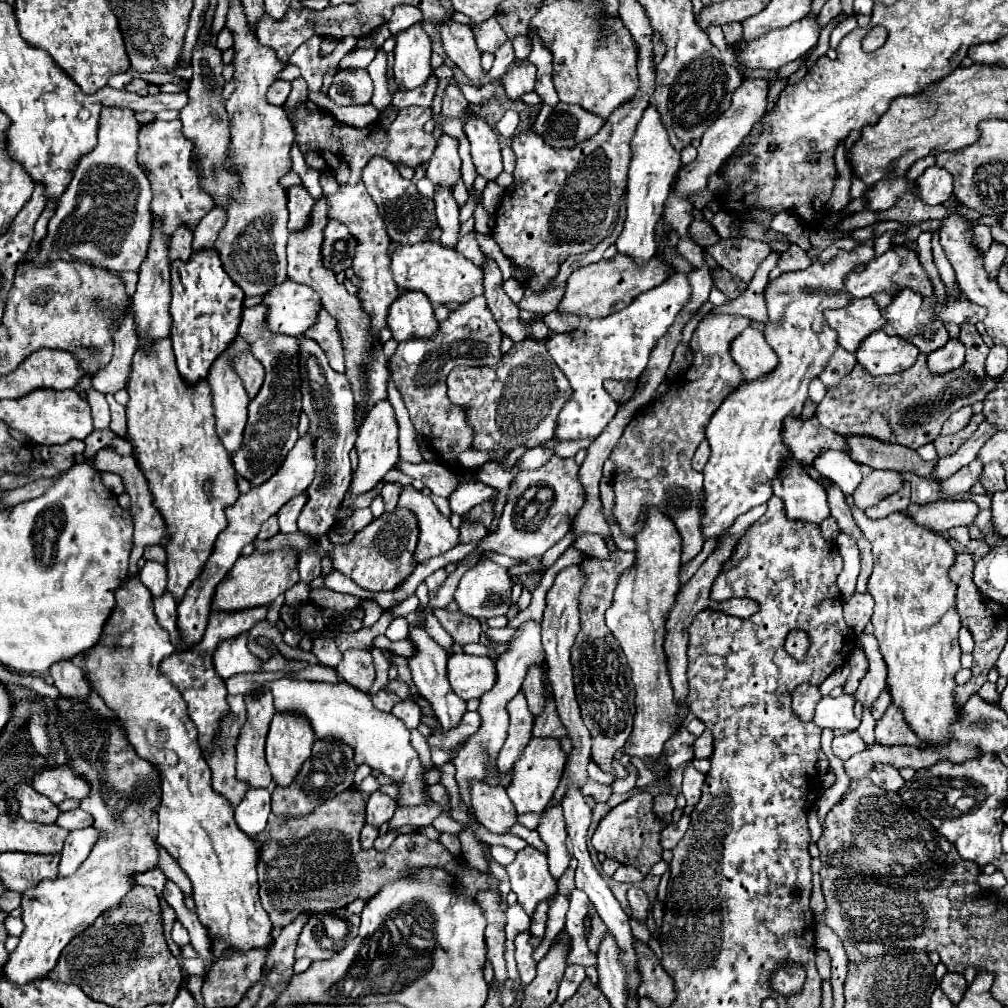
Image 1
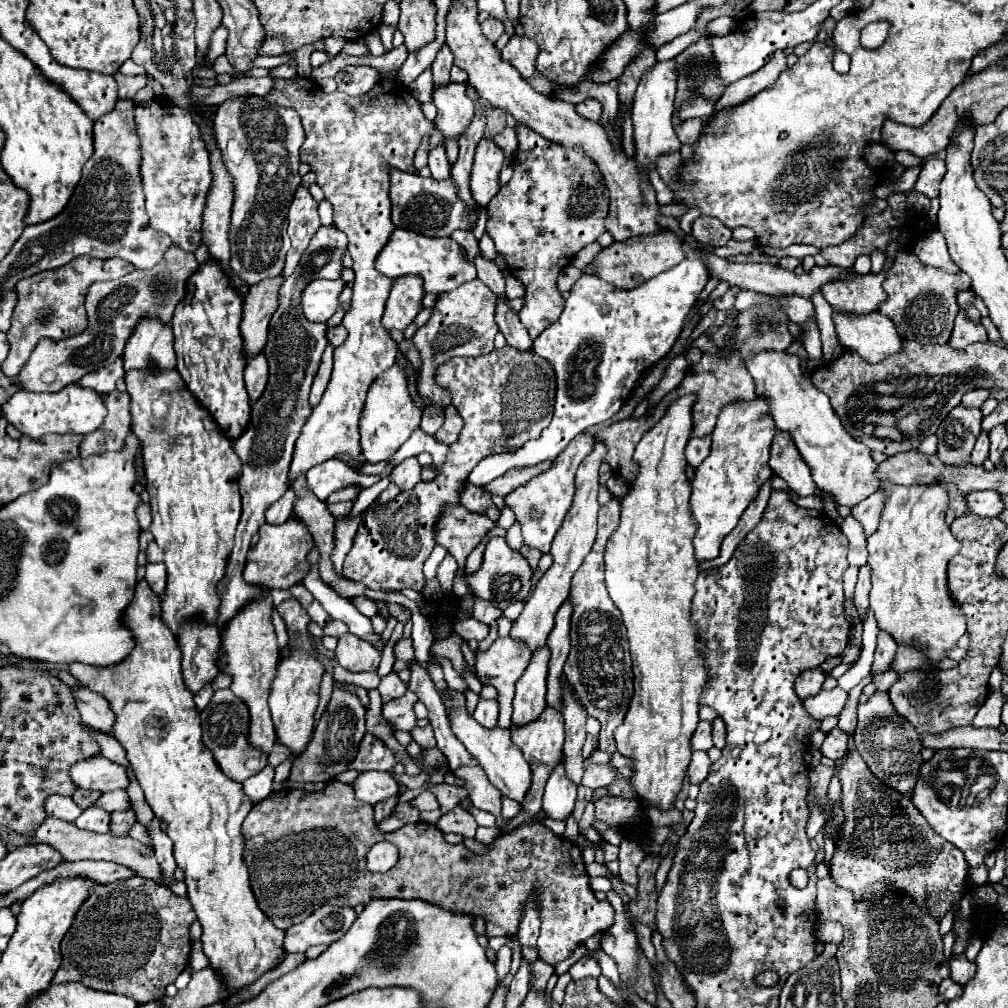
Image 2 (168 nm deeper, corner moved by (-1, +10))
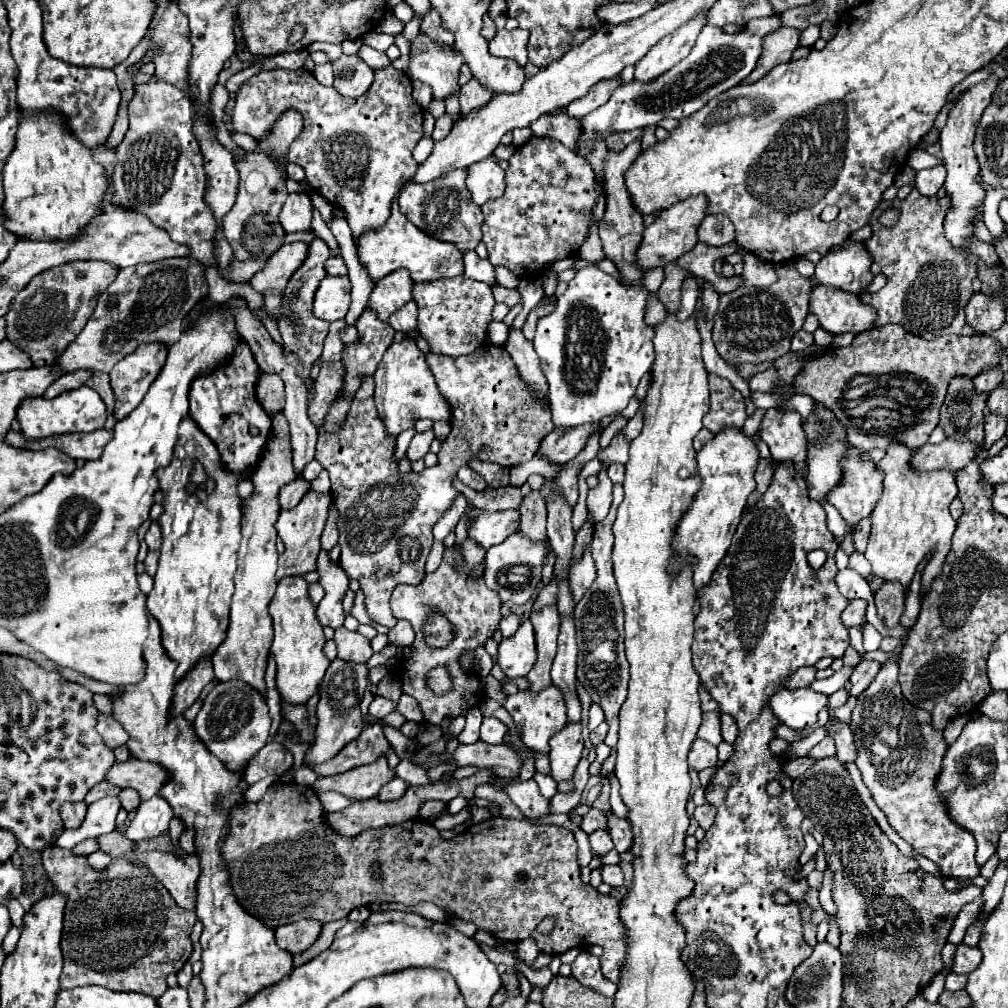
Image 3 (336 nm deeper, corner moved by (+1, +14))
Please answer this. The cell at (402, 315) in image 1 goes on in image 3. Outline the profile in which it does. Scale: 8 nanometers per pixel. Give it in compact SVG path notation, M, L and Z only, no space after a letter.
M400 268L374 284L368 306L376 310L382 322L388 322L394 312L398 312L404 304L412 300L412 286L414 282L410 278L410 272Z

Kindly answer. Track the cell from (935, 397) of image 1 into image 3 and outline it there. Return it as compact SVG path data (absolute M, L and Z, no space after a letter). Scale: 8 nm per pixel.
M886 324L854 336L852 344L846 348L828 348L826 352L822 352L822 356L810 360L810 364L806 364L806 368L792 384L794 388L798 388L798 392L810 394L816 402L824 404L836 414L840 424L846 428L850 444L862 450L886 450L894 442L900 442L908 448L920 448L928 442L930 432L938 426L940 406L948 394L950 382L956 376L974 378L984 370L1000 368L1002 354L1004 352L1000 343L986 334L937 336L928 341L906 332L900 324Z

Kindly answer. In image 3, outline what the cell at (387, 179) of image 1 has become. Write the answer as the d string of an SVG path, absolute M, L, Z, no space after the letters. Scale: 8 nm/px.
M454 170L448 176L440 176L430 182L414 182L406 180L398 192L398 206L400 212L414 222L424 234L444 240L444 242L454 242L460 252L474 250L476 244L480 242L480 226L482 226L482 210L470 200L470 192L464 184L466 180L466 170Z

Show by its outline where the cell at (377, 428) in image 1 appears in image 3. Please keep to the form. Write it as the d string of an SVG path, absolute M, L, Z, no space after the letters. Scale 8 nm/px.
M406 338L400 344L392 344L386 352L382 362L378 364L378 370L374 372L374 398L380 398L378 416L382 418L386 426L386 434L398 436L400 432L414 428L414 424L422 418L430 420L450 420L450 406L446 400L442 400L440 392L436 390L434 376L424 360L424 354L418 350L416 342L412 338Z

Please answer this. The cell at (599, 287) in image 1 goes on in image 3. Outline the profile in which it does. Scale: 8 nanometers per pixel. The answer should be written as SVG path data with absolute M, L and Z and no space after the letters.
M694 196L694 198L688 198L684 202L678 202L666 210L662 210L656 216L656 220L648 228L644 228L642 242L636 250L636 266L640 270L666 266L666 264L674 262L676 258L684 256L686 252L690 252L694 248L694 244L698 242L696 230L698 230L702 218L706 216L704 210L706 210L706 198L704 196Z

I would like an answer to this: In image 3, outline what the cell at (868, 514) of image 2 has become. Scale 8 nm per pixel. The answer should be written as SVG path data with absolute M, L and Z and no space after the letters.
M864 518L858 522L858 526L854 528L854 546L858 552L864 552L866 550L866 544L868 544L868 536L870 536L870 528L872 528L872 520L870 518Z

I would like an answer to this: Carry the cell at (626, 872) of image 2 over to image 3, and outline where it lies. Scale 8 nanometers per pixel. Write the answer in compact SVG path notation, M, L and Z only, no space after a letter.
M612 812L608 820L608 834L612 836L612 842L618 854L628 852L632 848L632 824L628 820L616 818Z

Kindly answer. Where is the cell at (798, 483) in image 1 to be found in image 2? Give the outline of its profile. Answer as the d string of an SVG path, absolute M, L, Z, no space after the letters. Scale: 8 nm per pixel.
M776 430L770 450L770 468L774 468L798 496L820 494L812 480L808 464L800 460L800 452L796 452L796 444L792 444L792 436L788 436L788 432Z

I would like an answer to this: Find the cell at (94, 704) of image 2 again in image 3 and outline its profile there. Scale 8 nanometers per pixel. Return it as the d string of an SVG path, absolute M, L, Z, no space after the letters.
M98 712L96 720L98 720L96 722L96 730L98 730L98 734L104 738L104 742L110 748L116 748L116 746L126 744L128 736L126 736L126 732L124 732L124 728L122 728L122 724L118 720L114 720L112 716L102 714L102 712Z

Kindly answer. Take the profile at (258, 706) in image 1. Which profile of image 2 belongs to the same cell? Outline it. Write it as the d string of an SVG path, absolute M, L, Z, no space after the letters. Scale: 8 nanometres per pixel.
M252 600L248 608L240 608L240 616L234 616L234 620L228 620L228 624L224 626L222 656L218 664L220 672L232 676L230 690L248 704L250 708L248 742L262 752L270 752L276 742L276 732L274 732L270 710L268 710L270 684L274 680L276 666L280 660L274 624L272 624L272 612L274 612L272 600Z

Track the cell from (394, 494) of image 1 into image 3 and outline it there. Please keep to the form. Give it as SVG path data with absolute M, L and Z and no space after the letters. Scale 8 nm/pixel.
M426 430L426 432L416 434L416 436L412 438L410 446L408 446L408 452L406 452L408 460L410 460L410 462L422 460L422 458L428 454L428 450L430 450L430 442L432 442L432 440L434 440L434 432L432 432L432 430Z

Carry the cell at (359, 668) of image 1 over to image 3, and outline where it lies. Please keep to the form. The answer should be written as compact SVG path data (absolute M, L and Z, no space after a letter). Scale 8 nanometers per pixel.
M340 626L336 630L334 640L336 640L336 646L338 646L338 658L340 660L364 664L374 654L370 642L360 632L350 632L344 626Z

